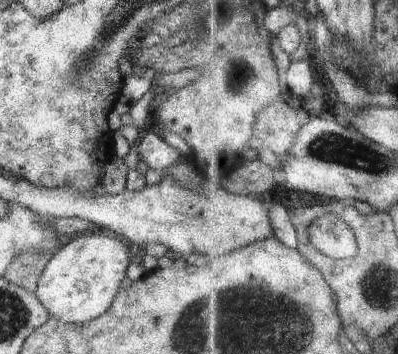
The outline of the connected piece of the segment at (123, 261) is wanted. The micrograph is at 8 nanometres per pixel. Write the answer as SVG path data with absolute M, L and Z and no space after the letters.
M105 230L82 233L80 238L64 244L48 260L34 294L50 317L70 324L90 322L112 306L132 257L133 248L122 244L113 233Z

